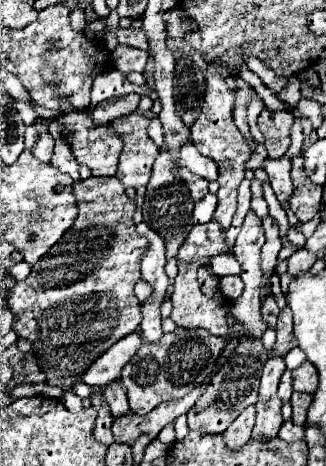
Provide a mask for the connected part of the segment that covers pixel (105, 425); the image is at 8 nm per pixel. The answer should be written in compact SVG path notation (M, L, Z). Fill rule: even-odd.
M104 406L102 410L98 410L98 418L96 418L96 424L94 424L94 430L92 430L94 440L110 446L114 442L114 436L110 432L110 426L112 426L112 416L110 416L108 406Z

